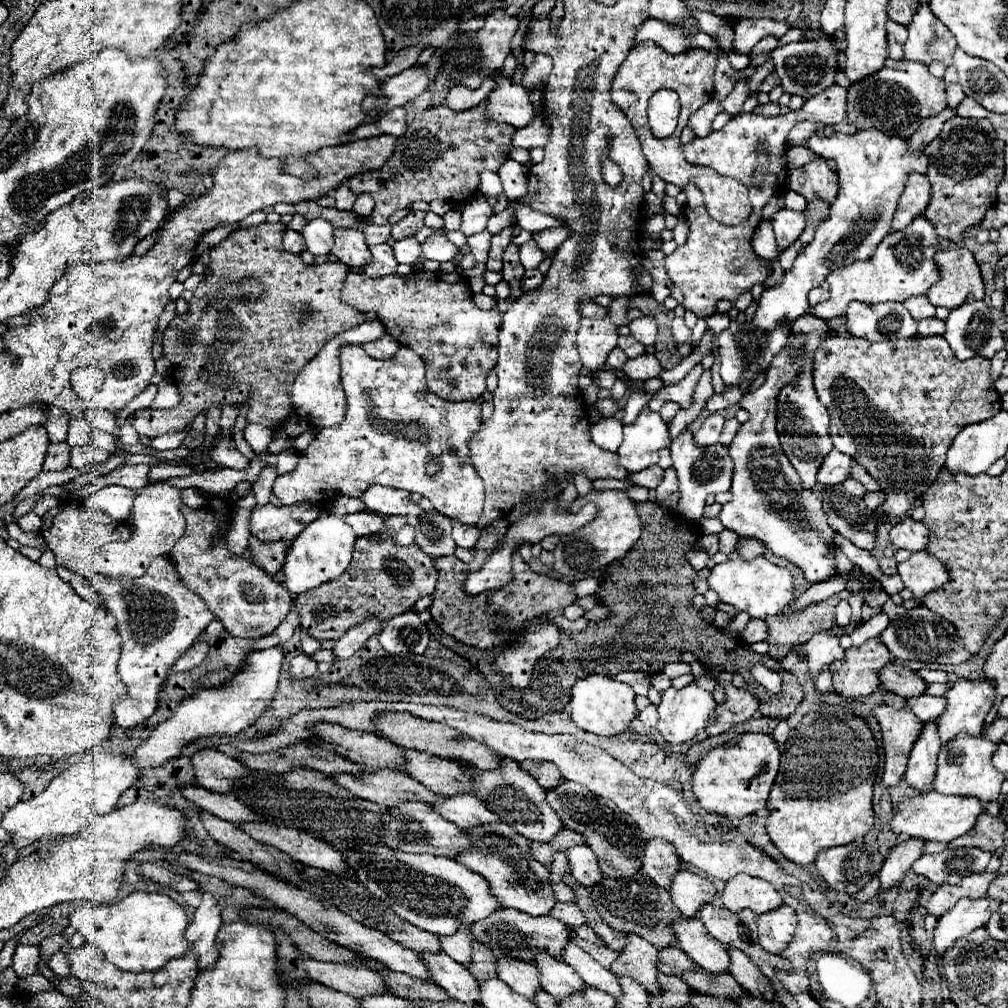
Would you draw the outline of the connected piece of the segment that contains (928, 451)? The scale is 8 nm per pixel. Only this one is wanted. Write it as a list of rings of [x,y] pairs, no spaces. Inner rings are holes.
[[[831,335],[815,353],[813,379],[819,401],[831,415],[829,435],[835,449],[851,455],[861,467],[865,467],[885,493],[883,505],[873,511],[877,523],[895,515],[905,515],[917,497],[933,485],[937,473],[943,469],[949,441],[953,441],[963,427],[985,421],[1001,411],[1001,397],[991,379],[991,361],[985,357],[959,361],[941,335],[915,335],[887,343]]]

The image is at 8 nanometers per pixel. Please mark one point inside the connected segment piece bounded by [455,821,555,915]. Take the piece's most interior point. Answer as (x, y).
(498, 853)

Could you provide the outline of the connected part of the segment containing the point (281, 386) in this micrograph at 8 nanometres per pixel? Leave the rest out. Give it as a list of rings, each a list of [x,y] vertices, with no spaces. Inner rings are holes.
[[[263,221],[251,229],[233,229],[211,249],[211,267],[207,267],[205,279],[189,303],[191,315],[187,329],[191,329],[191,339],[177,339],[179,331],[167,331],[163,341],[163,353],[173,363],[171,375],[177,375],[173,381],[181,391],[181,403],[173,409],[137,411],[133,427],[139,435],[159,437],[167,431],[183,429],[191,425],[201,411],[213,405],[245,403],[247,395],[253,395],[247,421],[273,429],[273,423],[293,413],[289,393],[297,371],[301,371],[331,337],[365,321],[363,313],[339,301],[339,291],[349,267],[341,261],[305,265],[301,255],[283,249],[283,231],[285,225]],[[243,279],[259,281],[263,289],[261,299],[235,299],[229,295],[223,295],[219,301],[213,299],[213,295],[221,295],[229,285]],[[305,307],[313,309],[309,317],[303,315]]]

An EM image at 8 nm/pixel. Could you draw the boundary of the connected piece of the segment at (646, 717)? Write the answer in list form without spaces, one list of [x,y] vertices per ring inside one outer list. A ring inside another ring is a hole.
[[[649,703],[643,711],[639,711],[639,719],[647,725],[647,727],[653,727],[657,723],[657,707],[653,703]]]

